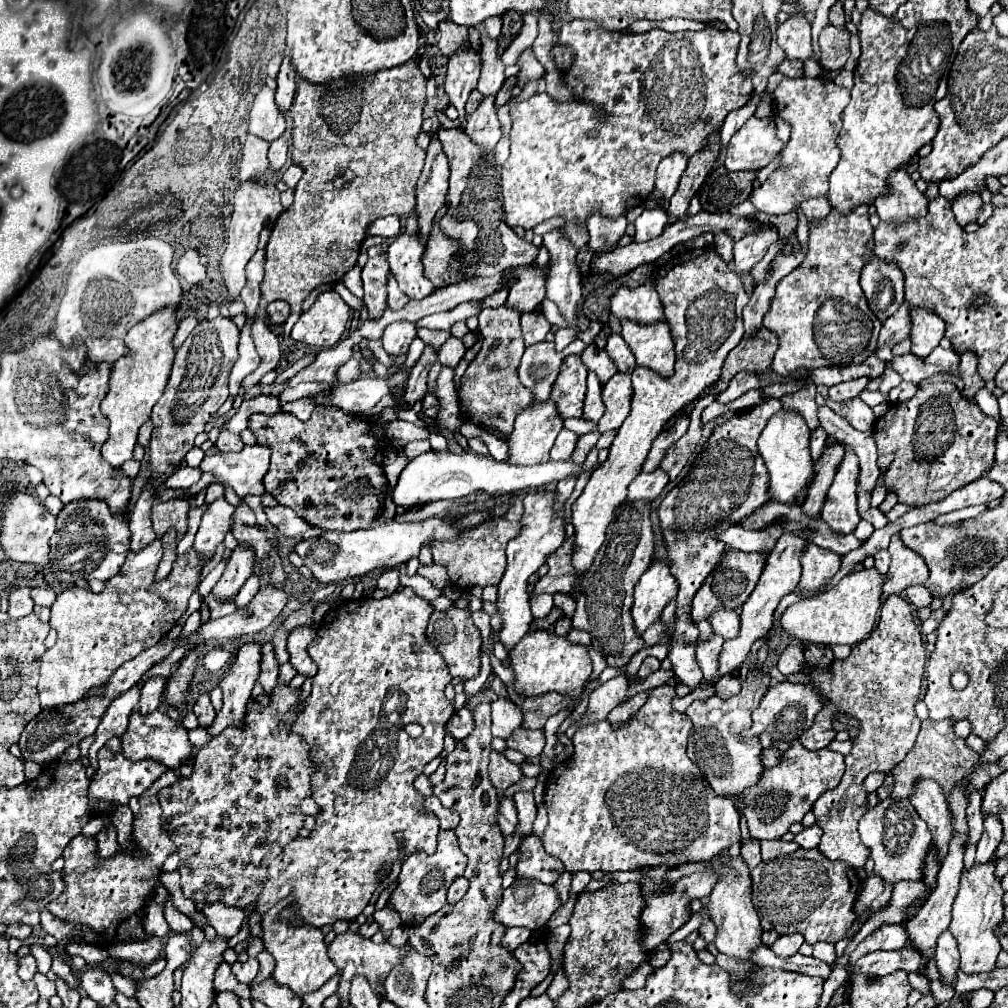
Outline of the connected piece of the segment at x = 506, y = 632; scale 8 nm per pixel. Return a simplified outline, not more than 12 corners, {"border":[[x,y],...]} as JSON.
{"border":[[554,492],[524,496],[522,530],[508,542],[498,600],[506,650],[532,622],[528,578],[564,542]]}

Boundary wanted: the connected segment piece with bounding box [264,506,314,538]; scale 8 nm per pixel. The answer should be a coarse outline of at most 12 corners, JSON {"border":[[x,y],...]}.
{"border":[[288,506],[264,508],[268,520],[288,538],[314,528]]}

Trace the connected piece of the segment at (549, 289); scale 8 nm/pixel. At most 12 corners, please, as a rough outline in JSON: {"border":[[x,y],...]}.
{"border":[[560,230],[544,234],[550,252],[546,298],[568,322],[556,332],[562,352],[580,334],[578,250]]}

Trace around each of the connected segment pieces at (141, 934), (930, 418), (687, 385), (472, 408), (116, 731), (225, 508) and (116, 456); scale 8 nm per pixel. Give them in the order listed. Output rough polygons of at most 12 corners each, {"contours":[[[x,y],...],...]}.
{"contours":[[[168,768],[138,798],[130,848],[100,858],[78,834],[48,910],[102,948],[142,942],[164,860]],[[952,382],[874,422],[898,502],[926,506],[994,466],[996,422]],[[714,248],[658,268],[674,378],[632,372],[630,414],[572,504],[572,566],[594,564],[666,422],[744,336]],[[484,308],[484,342],[458,390],[460,420],[508,438],[534,402],[518,380],[520,314]],[[142,686],[110,702],[88,754],[98,768],[98,750],[112,736],[126,732],[128,716],[138,706]],[[212,502],[194,540],[202,562],[230,530],[234,506]],[[174,312],[126,334],[102,414],[102,456],[132,458],[138,430],[164,394],[174,360]]]}

